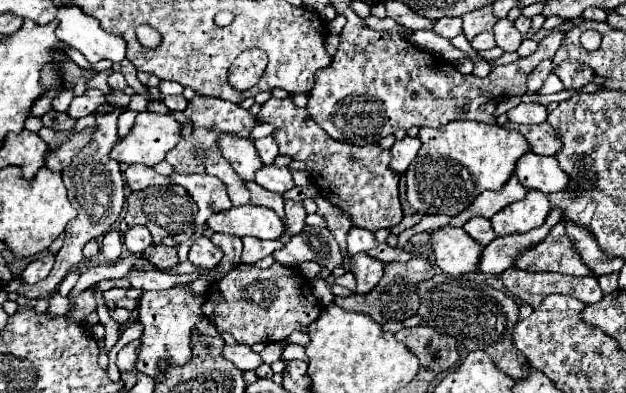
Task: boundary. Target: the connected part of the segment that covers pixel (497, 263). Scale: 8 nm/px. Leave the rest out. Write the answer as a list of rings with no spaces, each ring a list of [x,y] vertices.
[[[552,209],[544,221],[544,225],[540,229],[534,229],[530,233],[522,233],[522,235],[504,235],[504,237],[496,237],[492,243],[488,243],[482,249],[480,261],[478,261],[478,271],[482,273],[494,273],[500,275],[502,271],[506,271],[508,267],[512,267],[514,257],[526,249],[532,243],[542,241],[542,237],[546,237],[546,233],[562,221],[562,213],[558,209]]]

